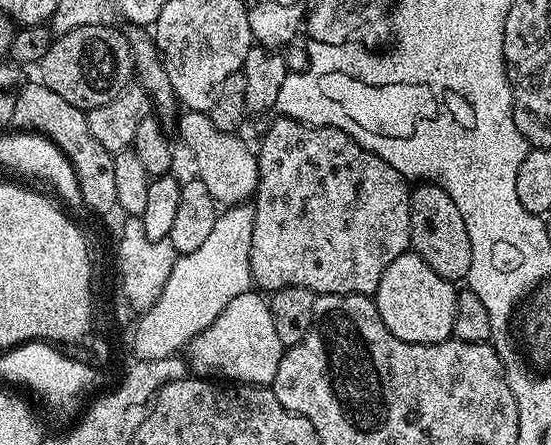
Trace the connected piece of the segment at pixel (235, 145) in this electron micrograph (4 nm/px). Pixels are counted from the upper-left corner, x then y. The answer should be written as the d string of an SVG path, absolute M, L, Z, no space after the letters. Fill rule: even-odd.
M181 112L178 117L179 125L180 137L196 160L195 176L202 183L206 183L206 188L210 195L214 195L217 206L231 207L251 202L260 182L253 146L251 149L236 133L218 131L218 127L212 125L212 118L208 113Z

